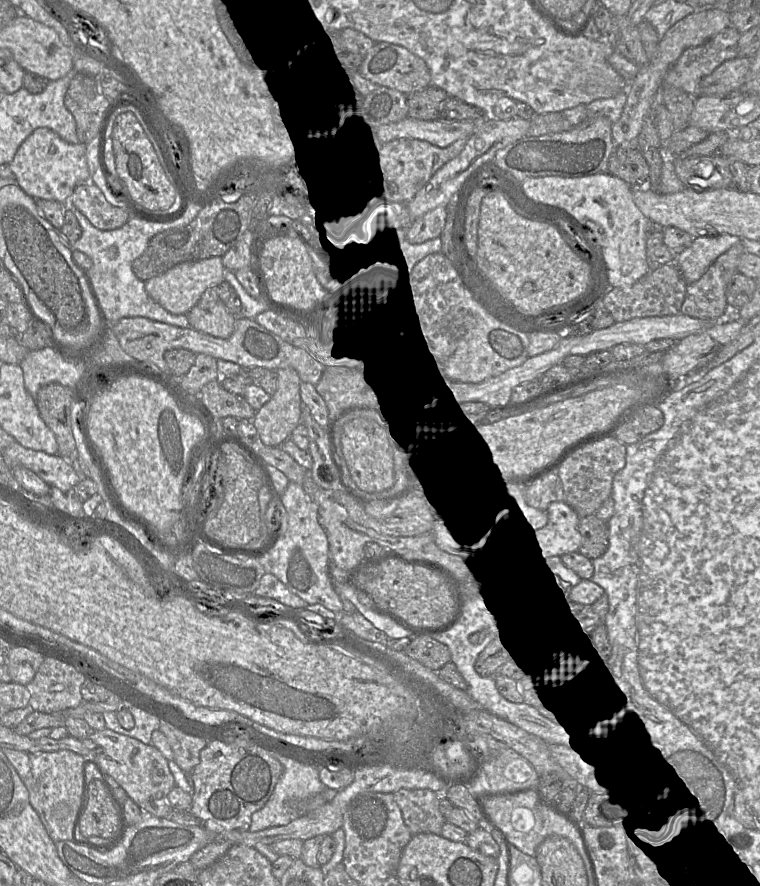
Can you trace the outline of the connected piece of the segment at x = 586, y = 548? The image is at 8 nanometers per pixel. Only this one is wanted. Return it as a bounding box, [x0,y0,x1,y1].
[578,514,608,560]

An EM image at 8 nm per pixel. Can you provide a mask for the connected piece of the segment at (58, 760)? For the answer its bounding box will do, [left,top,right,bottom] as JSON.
[23,750,89,843]

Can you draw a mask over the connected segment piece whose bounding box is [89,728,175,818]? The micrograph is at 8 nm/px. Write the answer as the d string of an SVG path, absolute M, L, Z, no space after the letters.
M108 728L94 731L89 739L103 749L93 761L101 773L111 776L143 811L159 818L166 818L172 809L168 794L175 786L175 781L170 772L168 760L162 753L151 744L144 744Z

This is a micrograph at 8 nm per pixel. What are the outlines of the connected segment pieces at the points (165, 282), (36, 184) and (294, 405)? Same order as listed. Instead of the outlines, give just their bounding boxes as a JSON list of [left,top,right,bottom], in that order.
[[145,257,225,314],[9,128,89,203],[253,368,302,446]]

